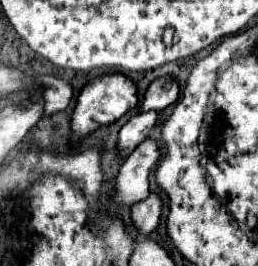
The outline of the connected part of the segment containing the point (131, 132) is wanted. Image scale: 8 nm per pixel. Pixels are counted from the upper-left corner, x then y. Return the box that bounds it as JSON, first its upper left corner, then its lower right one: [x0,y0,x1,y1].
[118,111,156,157]

